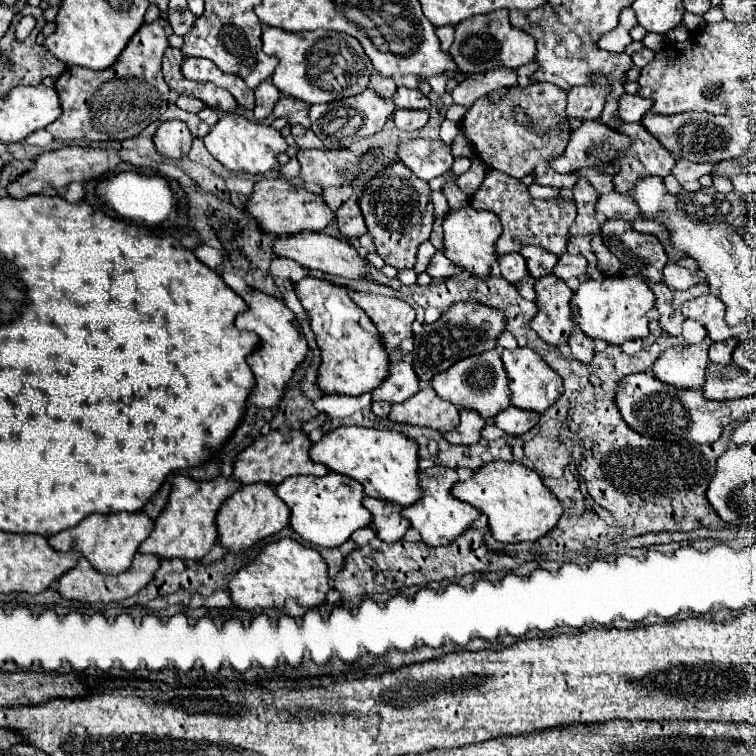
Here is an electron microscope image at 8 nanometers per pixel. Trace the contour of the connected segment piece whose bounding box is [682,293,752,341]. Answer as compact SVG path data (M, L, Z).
M712 293L700 295L700 297L684 303L682 315L686 319L700 321L706 327L706 331L708 331L708 335L710 335L712 341L740 339L742 335L746 335L746 333L752 331L752 323L748 323L748 321L738 323L734 327L728 325L724 321L724 303L716 295L712 295Z

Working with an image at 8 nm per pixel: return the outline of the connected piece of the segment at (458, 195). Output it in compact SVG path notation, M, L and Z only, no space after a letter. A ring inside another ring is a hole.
M454 181L444 183L444 185L442 185L442 193L444 193L444 197L448 199L450 209L456 209L456 207L460 207L460 205L468 203L468 197L460 191L460 187L458 187Z

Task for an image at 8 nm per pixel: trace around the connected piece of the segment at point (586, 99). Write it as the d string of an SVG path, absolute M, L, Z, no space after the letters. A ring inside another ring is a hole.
M590 75L592 85L578 85L568 91L566 113L574 119L600 119L604 103L610 95L610 79L602 75Z

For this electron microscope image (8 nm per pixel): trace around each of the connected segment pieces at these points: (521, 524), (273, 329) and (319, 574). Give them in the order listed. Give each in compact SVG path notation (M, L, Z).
M492 461L484 467L476 469L472 479L456 483L452 487L454 497L470 503L480 509L490 523L490 531L500 543L522 543L522 541L538 541L548 531L558 525L562 517L562 503L556 495L542 483L536 471L508 461Z
M250 289L248 293L244 293L242 299L246 301L248 311L244 311L236 317L236 327L244 329L244 331L254 331L260 337L258 347L246 359L254 373L254 379L256 379L256 385L254 385L248 401L256 407L278 407L278 403L284 395L284 387L292 377L292 371L306 357L308 345L306 345L306 339L300 337L298 327L294 325L296 317L284 305L282 299L272 297L264 291L256 291L256 289Z
M278 539L266 543L260 553L242 569L226 577L230 599L240 609L266 609L266 607L284 607L284 601L288 597L296 599L302 607L316 607L324 603L326 593L330 589L328 585L328 573L326 573L326 561L320 557L316 549L304 547L294 539Z

